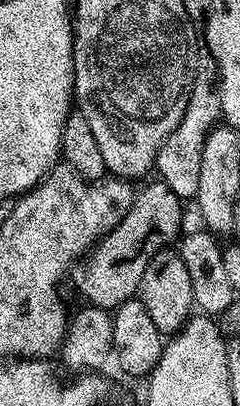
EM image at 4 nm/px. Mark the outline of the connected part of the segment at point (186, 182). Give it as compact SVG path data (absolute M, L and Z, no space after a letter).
M195 80L194 87L190 91L188 107L180 123L176 123L172 135L164 139L156 162L157 176L177 197L196 198L196 187L200 187L200 151L204 151L204 139L214 130L215 125L219 124L221 117L222 104L218 98L215 82Z

